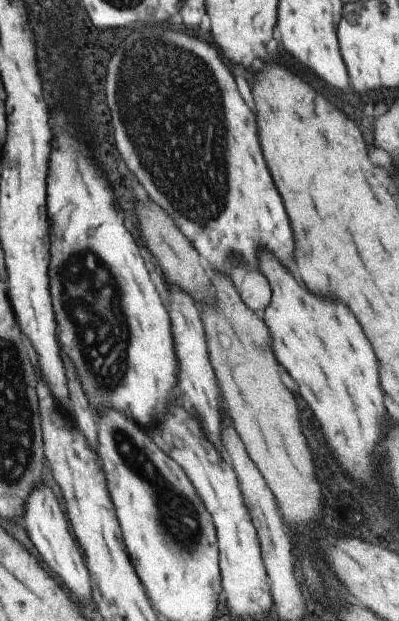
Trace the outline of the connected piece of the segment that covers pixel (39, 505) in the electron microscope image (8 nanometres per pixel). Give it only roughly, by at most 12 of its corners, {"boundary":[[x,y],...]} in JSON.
{"boundary":[[38,484],[24,524],[38,556],[80,604],[88,572],[54,494]]}

